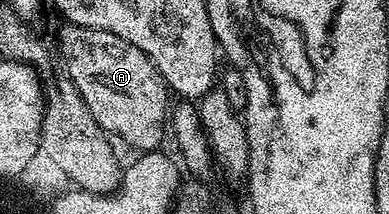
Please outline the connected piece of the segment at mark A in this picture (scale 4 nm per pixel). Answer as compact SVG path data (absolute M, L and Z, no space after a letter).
M67 23L59 31L59 39L59 51L67 66L65 74L81 93L85 105L89 105L93 121L112 136L120 135L129 146L136 147L136 152L156 150L169 119L169 88L151 58L141 53L137 45L129 45L129 41L121 41L121 37L113 33L105 33L105 29Z

